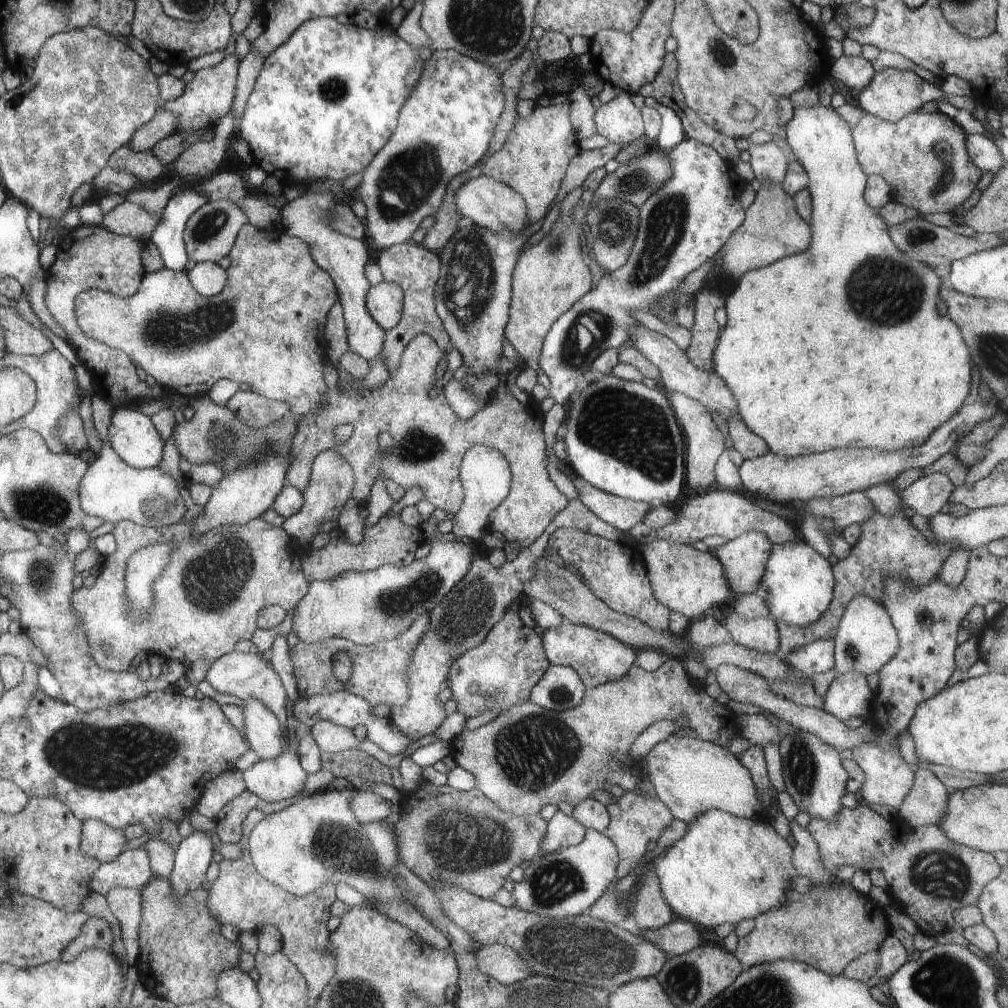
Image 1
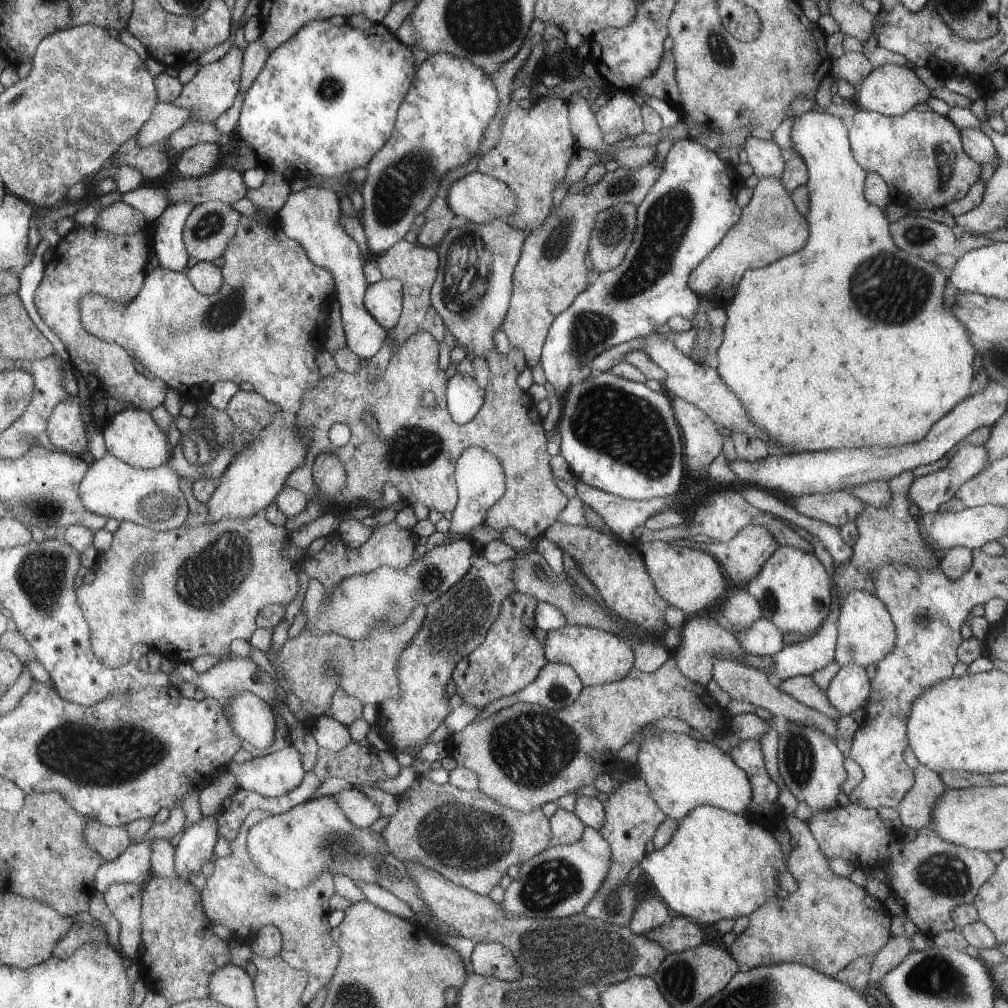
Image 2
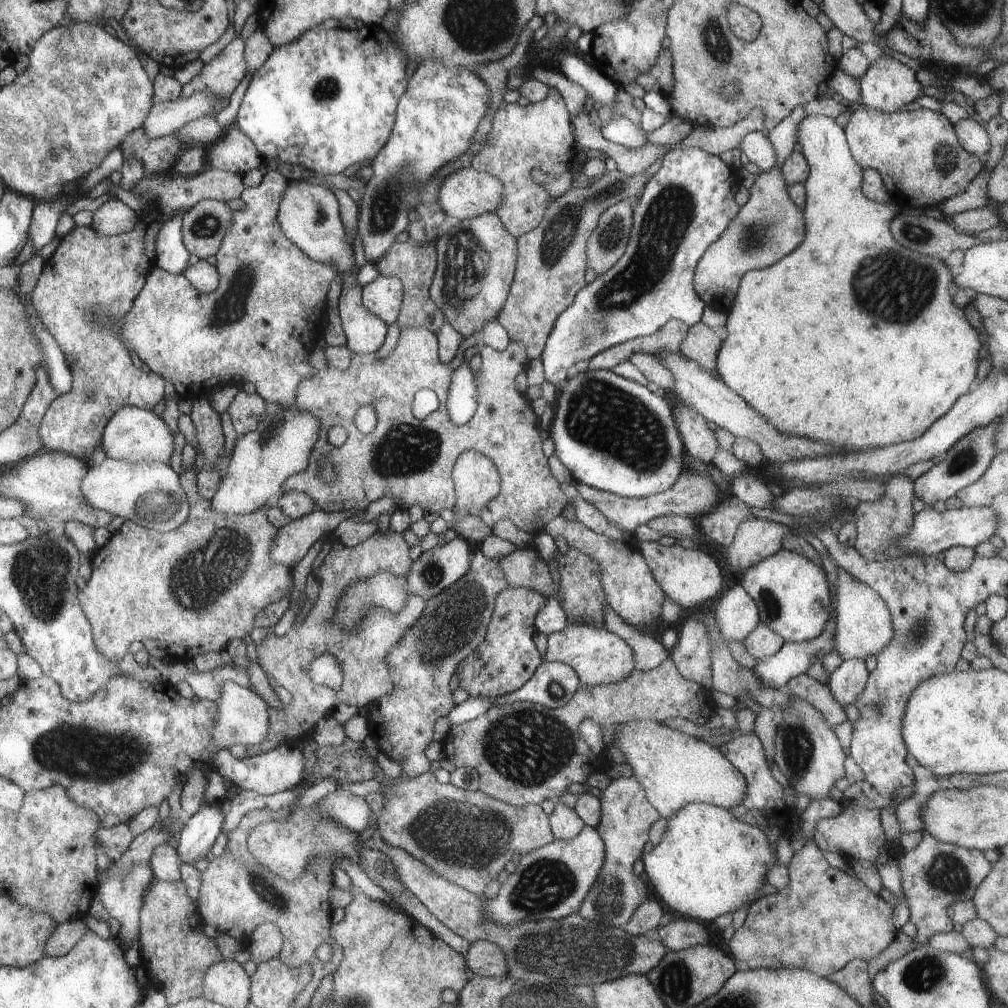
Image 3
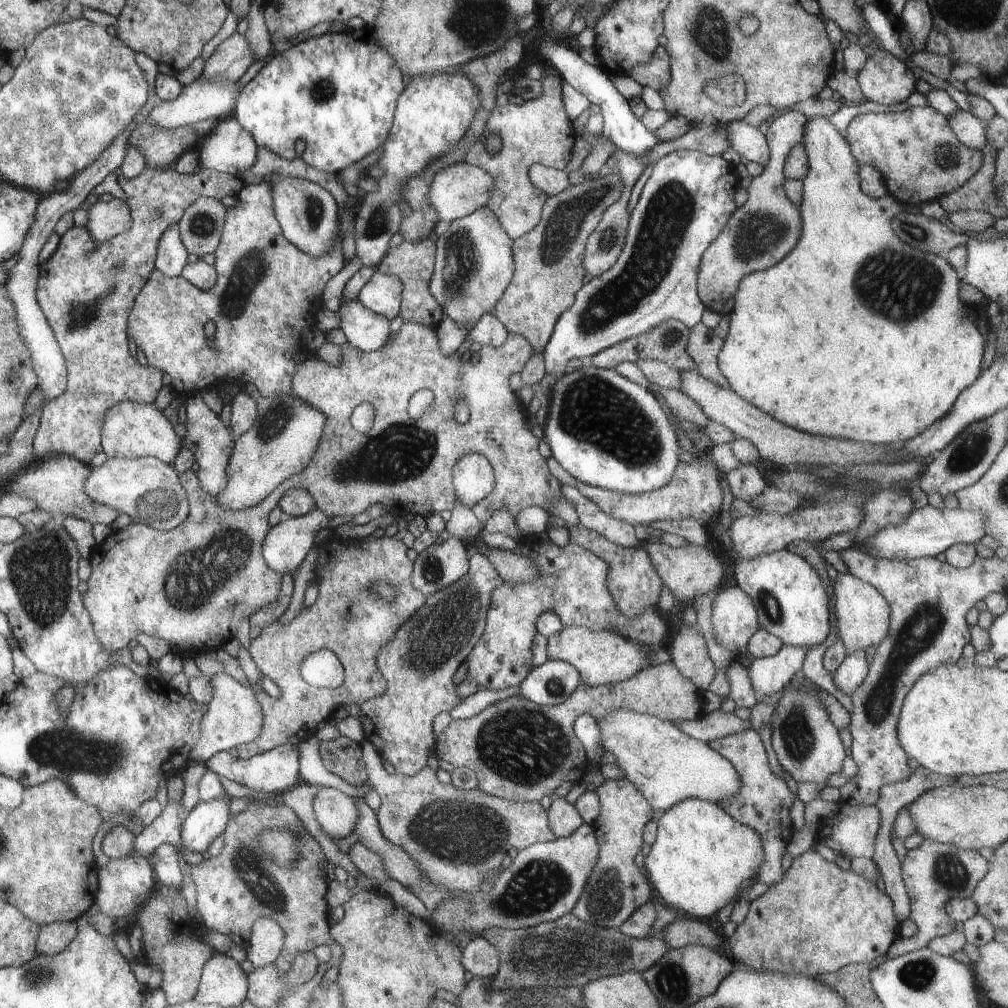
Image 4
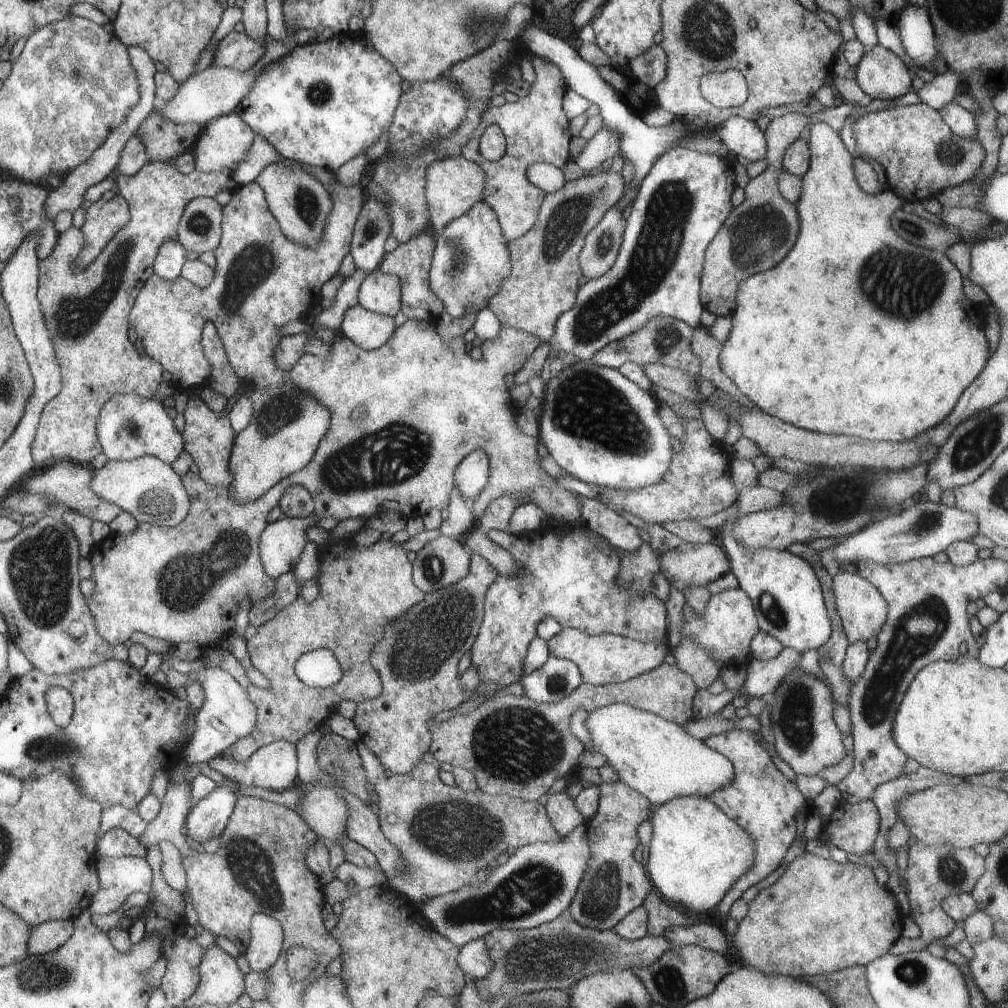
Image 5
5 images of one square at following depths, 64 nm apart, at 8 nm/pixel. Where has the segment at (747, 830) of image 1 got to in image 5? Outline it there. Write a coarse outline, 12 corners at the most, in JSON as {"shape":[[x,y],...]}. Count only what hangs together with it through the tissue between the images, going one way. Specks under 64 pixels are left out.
{"shape":[[707,798],[655,806],[645,872],[695,914],[753,864],[751,836]]}

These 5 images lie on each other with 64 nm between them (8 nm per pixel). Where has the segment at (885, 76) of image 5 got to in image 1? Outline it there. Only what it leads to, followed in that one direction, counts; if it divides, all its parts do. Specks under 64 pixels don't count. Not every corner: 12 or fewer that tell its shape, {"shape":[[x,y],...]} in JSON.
{"shape":[[877,70],[857,94],[863,112],[897,122],[935,88],[907,70]]}

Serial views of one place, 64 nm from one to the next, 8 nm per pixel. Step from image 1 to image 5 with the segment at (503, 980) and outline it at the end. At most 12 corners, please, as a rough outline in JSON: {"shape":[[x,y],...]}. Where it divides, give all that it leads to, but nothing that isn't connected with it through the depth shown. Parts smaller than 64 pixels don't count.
{"shape":[[483,938],[459,948],[457,964],[471,980],[493,970]]}

